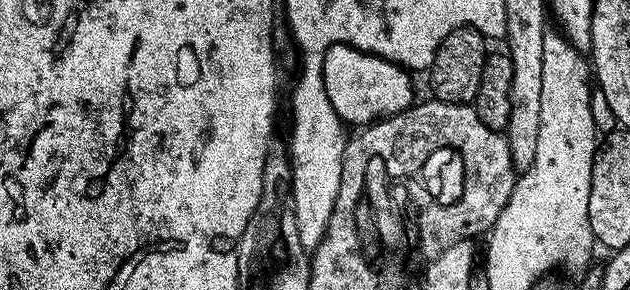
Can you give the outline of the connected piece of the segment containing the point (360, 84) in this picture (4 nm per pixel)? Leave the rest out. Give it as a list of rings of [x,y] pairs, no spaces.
[[[332,44],[324,54],[324,89],[336,113],[349,125],[367,126],[407,110],[413,103],[412,80],[408,76],[399,64],[360,52],[349,44]]]

